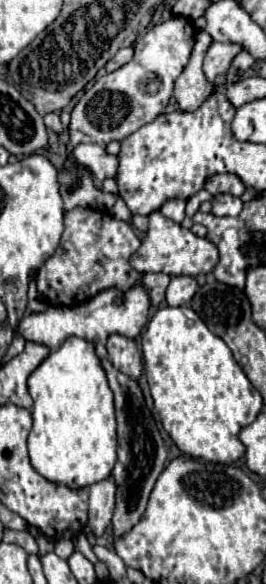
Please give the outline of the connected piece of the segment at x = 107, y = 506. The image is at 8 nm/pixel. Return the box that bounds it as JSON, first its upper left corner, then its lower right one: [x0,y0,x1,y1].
[85,478,115,536]

